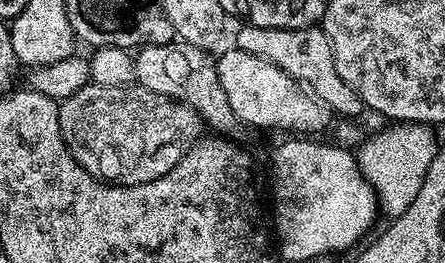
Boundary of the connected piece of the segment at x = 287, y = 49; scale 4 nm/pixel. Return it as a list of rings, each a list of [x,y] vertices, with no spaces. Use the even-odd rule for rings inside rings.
[[[242,24],[239,27],[238,35],[232,40],[235,47],[252,56],[262,57],[282,69],[335,115],[342,114],[338,116],[354,120],[358,113],[363,113],[360,96],[352,87],[344,84],[344,80],[340,80],[340,72],[336,72],[336,60],[332,60],[332,44],[321,25],[308,28],[260,28]]]

